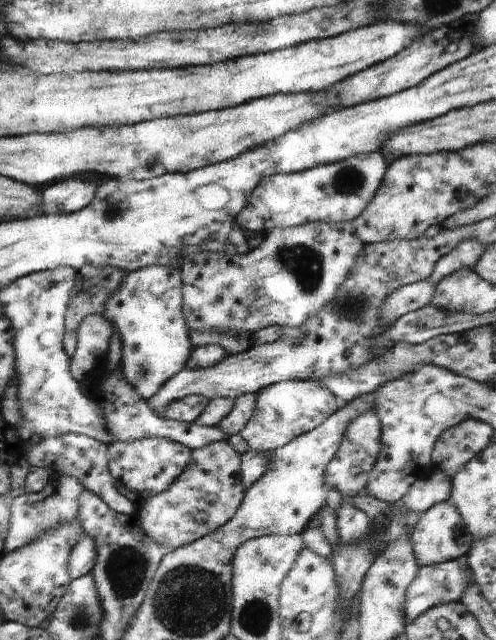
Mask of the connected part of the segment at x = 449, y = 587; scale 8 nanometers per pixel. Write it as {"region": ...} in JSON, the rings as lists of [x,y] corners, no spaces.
{"region":[[[466,556],[459,557],[446,563],[439,563],[439,565],[422,566],[417,571],[417,576],[413,579],[407,593],[405,595],[405,602],[403,609],[405,609],[405,619],[411,622],[417,619],[421,613],[425,613],[434,606],[447,603],[457,603],[461,597],[465,595],[469,583],[471,583],[473,573],[468,567],[468,560]]]}

